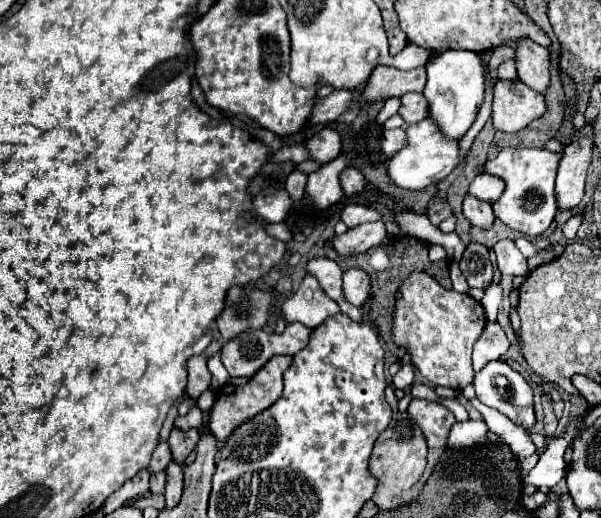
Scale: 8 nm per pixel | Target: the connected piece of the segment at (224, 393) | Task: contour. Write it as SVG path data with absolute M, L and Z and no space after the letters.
M274 355L270 357L270 361L256 373L252 375L244 385L226 385L218 391L216 403L210 411L208 417L208 429L212 431L212 435L216 435L218 443L222 445L226 441L226 437L246 419L258 415L260 411L264 411L266 407L270 407L280 395L282 395L282 373L290 367L292 357L288 355Z

